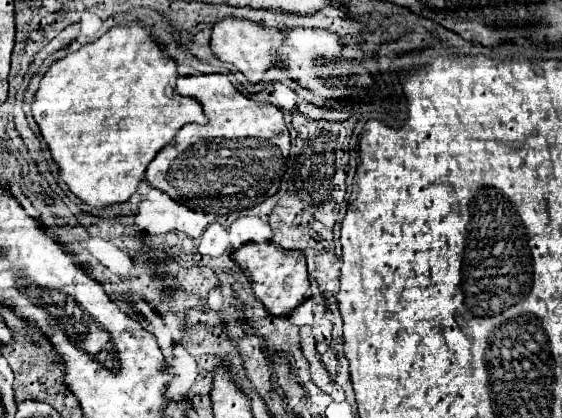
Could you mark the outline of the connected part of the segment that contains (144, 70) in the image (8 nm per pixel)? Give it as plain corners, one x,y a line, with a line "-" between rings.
138,20
112,26
100,40
48,68
32,114
60,166
60,178
80,200
94,208
126,202
138,190
148,164
184,124
208,124
202,104
176,92
176,78
176,60

